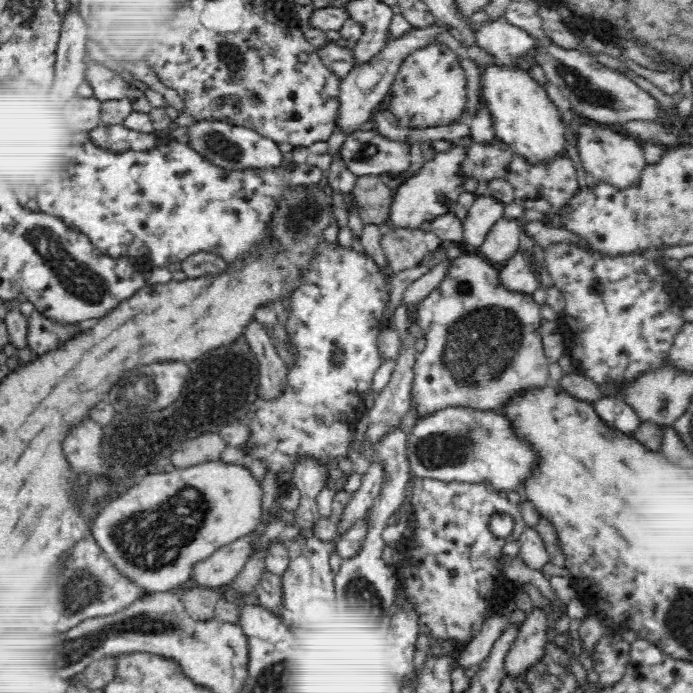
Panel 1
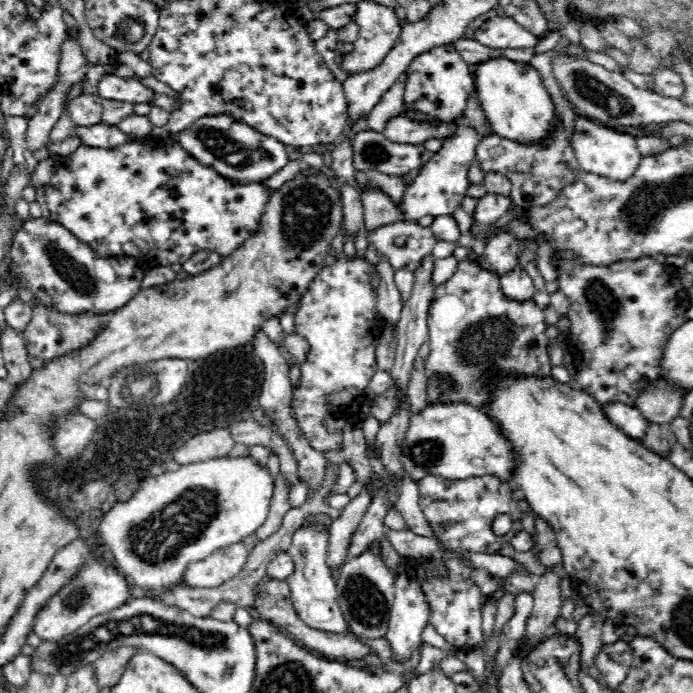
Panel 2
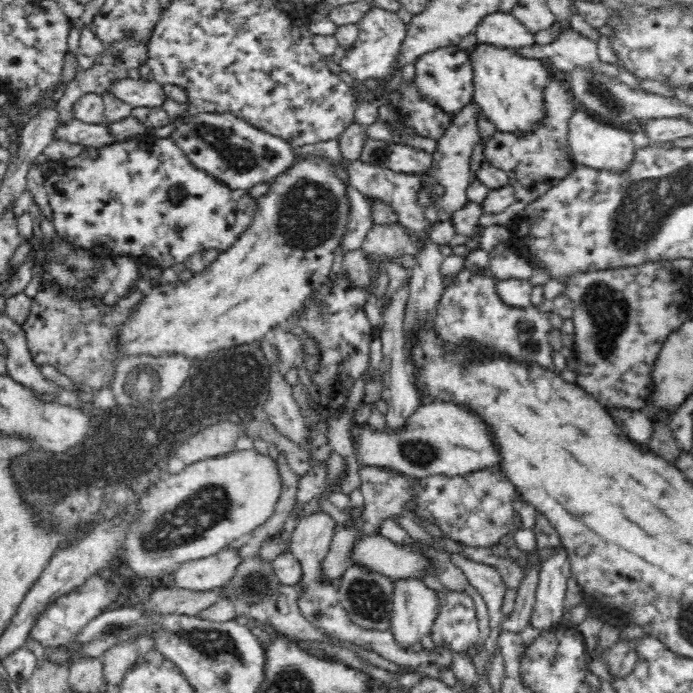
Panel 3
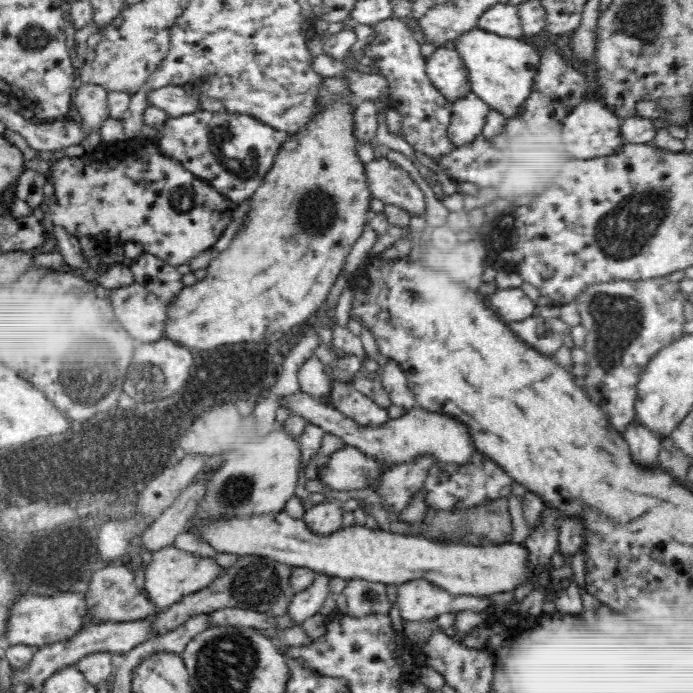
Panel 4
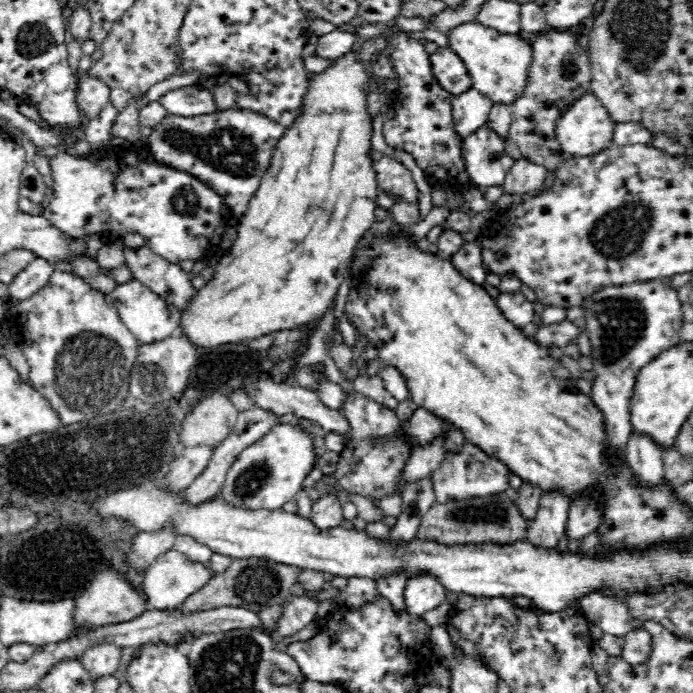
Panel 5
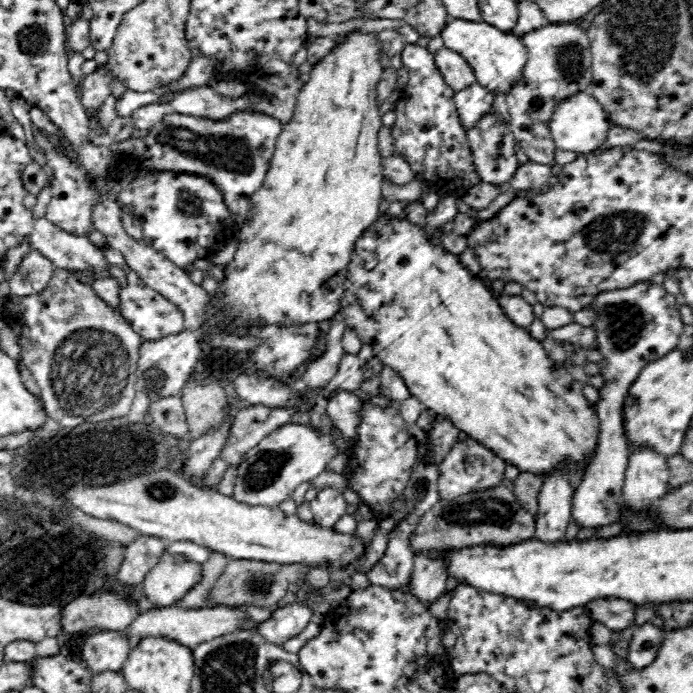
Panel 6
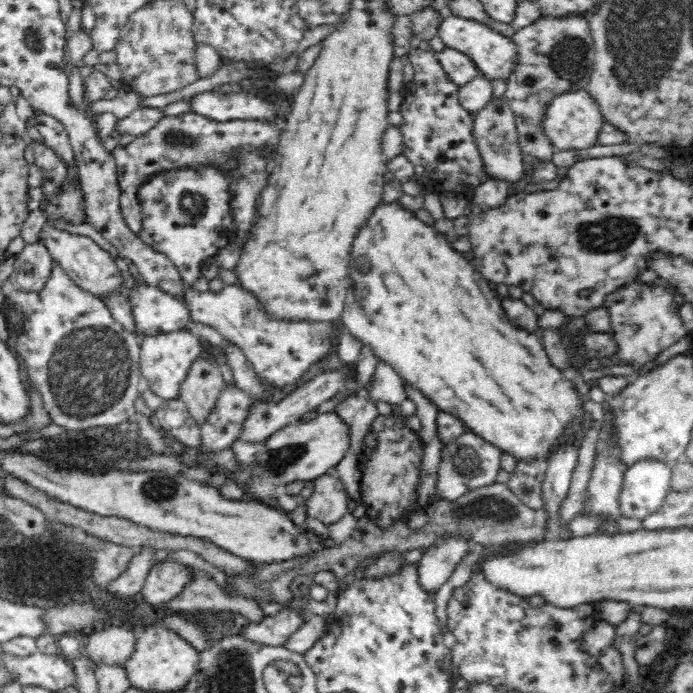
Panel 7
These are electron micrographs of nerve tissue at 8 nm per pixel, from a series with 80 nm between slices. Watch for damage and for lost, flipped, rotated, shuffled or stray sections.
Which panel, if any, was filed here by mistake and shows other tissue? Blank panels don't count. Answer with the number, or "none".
none

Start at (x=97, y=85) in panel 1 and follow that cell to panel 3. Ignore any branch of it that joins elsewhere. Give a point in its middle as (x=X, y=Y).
(x=139, y=92)

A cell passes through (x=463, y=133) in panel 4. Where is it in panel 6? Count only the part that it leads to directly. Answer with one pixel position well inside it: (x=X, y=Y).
(x=473, y=102)

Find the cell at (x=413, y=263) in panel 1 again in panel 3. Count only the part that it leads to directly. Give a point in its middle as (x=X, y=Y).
(x=390, y=240)

